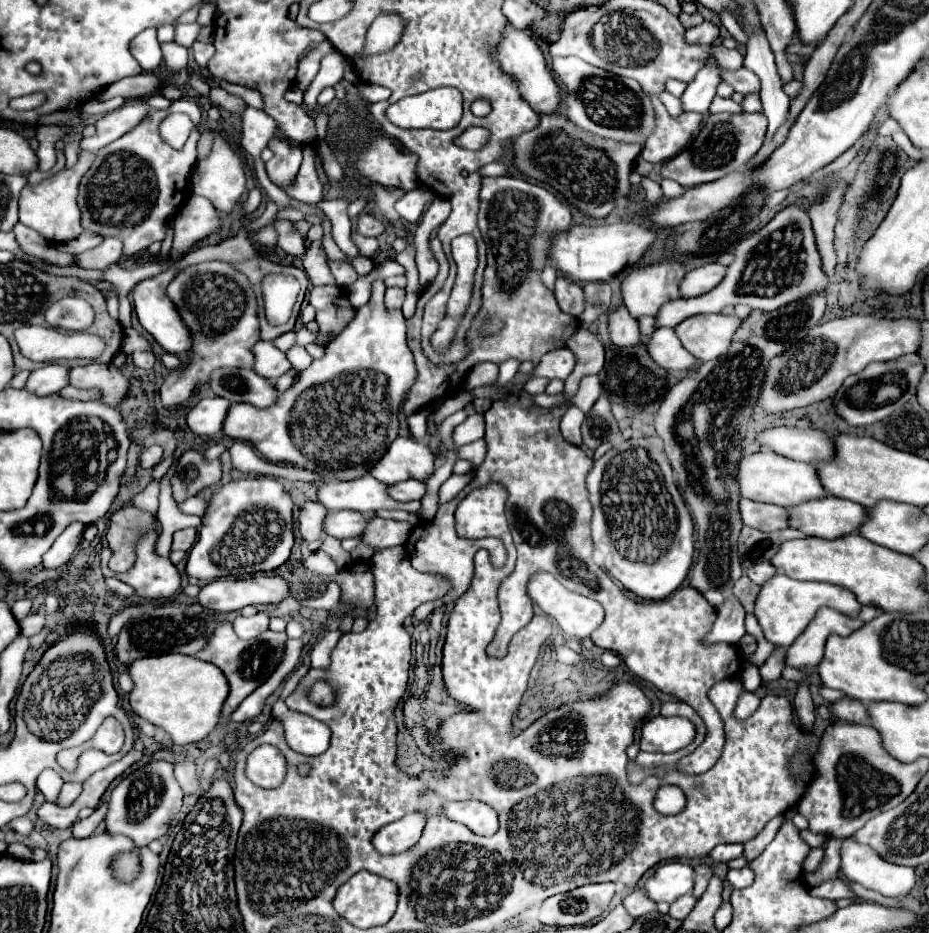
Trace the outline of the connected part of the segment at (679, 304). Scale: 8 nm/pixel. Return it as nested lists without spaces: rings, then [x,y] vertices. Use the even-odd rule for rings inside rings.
[[[788,205],[774,215],[760,231],[748,235],[732,249],[734,261],[728,265],[724,279],[712,291],[690,297],[672,299],[660,307],[656,315],[658,327],[676,327],[684,319],[700,313],[720,313],[726,305],[744,303],[752,309],[774,311],[786,303],[792,303],[810,293],[818,293],[826,287],[826,277],[820,269],[820,255],[816,251],[814,233],[810,227],[808,213],[798,205]]]

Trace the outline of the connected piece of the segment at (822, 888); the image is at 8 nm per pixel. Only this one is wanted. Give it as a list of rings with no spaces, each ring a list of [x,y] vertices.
[[[826,881],[818,887],[812,887],[812,895],[820,897],[820,899],[830,899],[830,901],[836,901],[836,899],[842,899],[842,897],[854,897],[852,891],[840,881]]]

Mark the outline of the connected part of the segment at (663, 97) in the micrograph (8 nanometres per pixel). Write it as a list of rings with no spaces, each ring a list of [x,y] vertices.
[[[662,91],[658,97],[660,97],[660,101],[666,105],[666,109],[668,109],[668,113],[670,113],[670,115],[678,115],[678,113],[682,111],[682,109],[680,109],[680,101],[678,101],[676,97],[672,97],[670,93]]]

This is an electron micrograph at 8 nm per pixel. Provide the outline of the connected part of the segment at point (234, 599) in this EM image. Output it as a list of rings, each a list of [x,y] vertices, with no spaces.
[[[256,575],[250,579],[218,579],[204,585],[198,603],[218,613],[238,611],[246,605],[278,603],[288,595],[288,585],[280,577]]]

